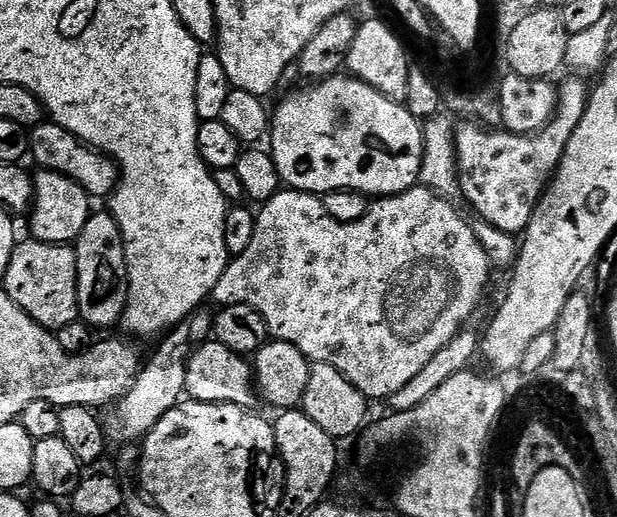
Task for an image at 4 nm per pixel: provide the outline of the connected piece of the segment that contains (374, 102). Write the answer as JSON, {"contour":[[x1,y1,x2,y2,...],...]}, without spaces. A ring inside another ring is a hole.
{"contour":[[334,76,305,84,302,90,287,95,278,104,277,110,275,106,267,142,270,142,268,145,275,160,275,168,279,168,279,176,288,189,318,196,336,190,354,190,376,200,402,194,418,185,423,164,425,132,422,123,411,116,404,104,383,96,357,78]]}

